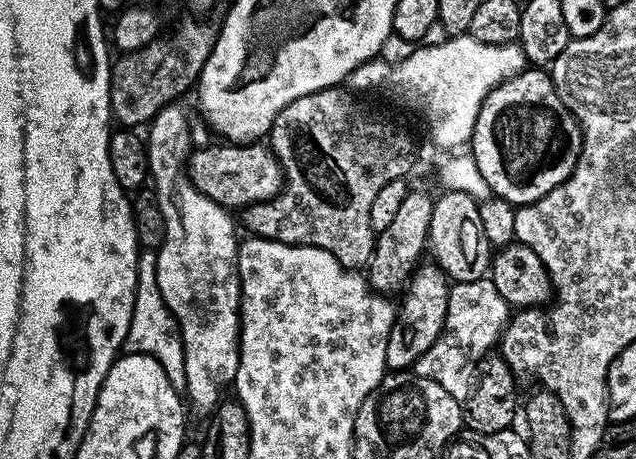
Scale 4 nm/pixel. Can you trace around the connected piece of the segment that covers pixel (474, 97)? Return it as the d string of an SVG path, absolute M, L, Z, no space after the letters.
M451 35L436 45L423 43L412 48L409 59L367 61L352 71L349 85L352 90L379 89L384 85L397 100L423 116L433 144L455 151L470 142L477 115L489 91L523 72L527 64L527 56L517 43L494 45L481 43L469 35Z

